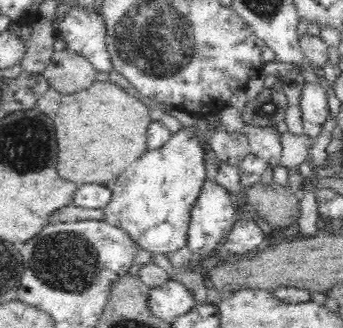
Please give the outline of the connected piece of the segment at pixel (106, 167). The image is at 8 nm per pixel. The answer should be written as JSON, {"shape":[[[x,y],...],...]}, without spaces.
{"shape":[[[104,76],[88,89],[64,95],[56,112],[57,140],[59,140],[59,174],[78,185],[112,185],[133,162],[137,162],[148,151],[148,132],[151,126],[149,107],[137,97],[125,92],[119,84],[109,82]]]}

